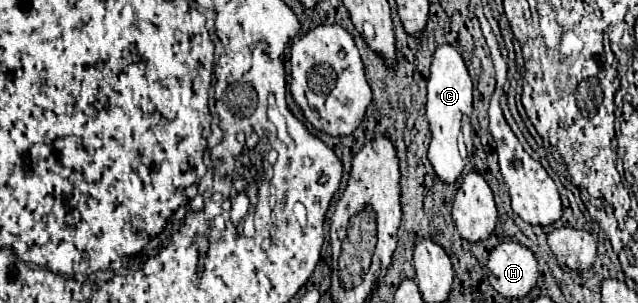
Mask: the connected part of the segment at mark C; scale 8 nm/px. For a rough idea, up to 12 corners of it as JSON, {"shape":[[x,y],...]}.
{"shape":[[440,44],[428,78],[428,160],[454,182],[472,154],[472,80]]}

